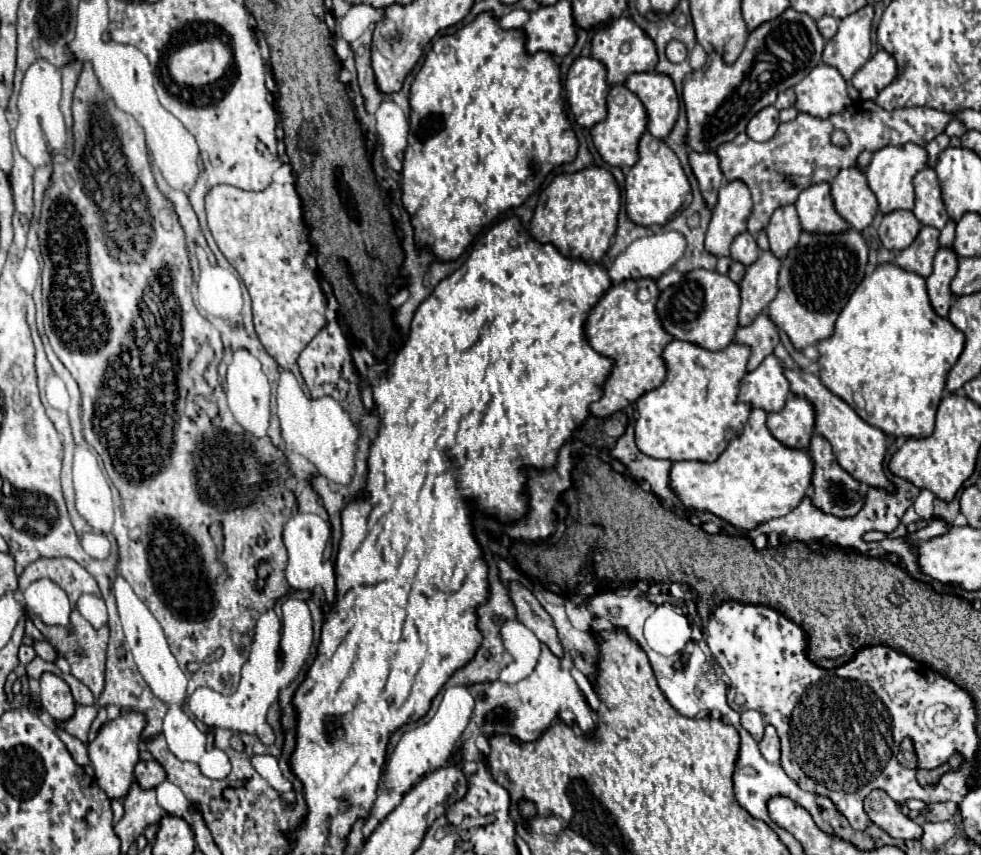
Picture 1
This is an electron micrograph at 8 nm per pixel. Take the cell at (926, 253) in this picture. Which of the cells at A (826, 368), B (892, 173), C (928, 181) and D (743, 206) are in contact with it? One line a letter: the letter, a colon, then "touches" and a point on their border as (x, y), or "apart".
A: touches (909, 271)
B: apart
C: touches (932, 226)
D: apart

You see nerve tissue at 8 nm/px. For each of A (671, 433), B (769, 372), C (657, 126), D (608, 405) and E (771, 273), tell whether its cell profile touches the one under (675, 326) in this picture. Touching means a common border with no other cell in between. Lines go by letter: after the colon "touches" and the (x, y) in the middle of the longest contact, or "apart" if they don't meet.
A: touches (700, 346)
B: apart
C: apart
D: touches (659, 319)
E: touches (739, 305)

